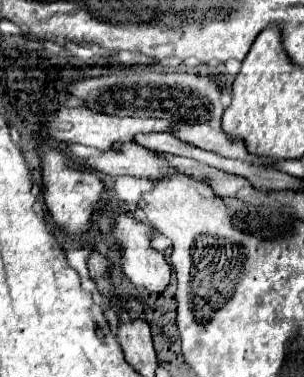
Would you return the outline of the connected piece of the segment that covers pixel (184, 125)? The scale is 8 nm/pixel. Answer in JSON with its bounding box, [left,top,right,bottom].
[67,71,257,163]

